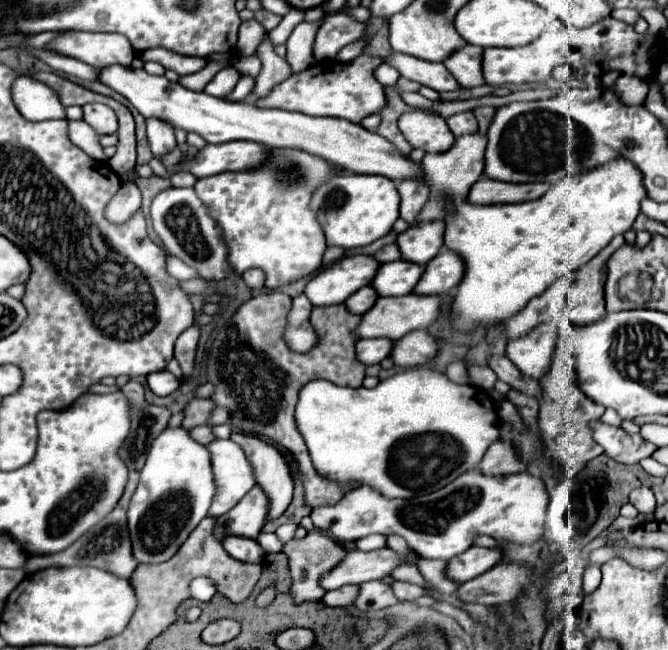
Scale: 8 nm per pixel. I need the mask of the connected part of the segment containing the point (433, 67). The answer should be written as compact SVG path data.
M396 51L382 57L382 61L392 65L394 69L398 69L402 77L406 77L410 81L416 81L420 85L426 85L426 87L430 87L438 93L456 91L460 87L458 81L454 81L454 77L450 77L450 73L446 71L446 67L442 63L422 61L418 57L402 55L402 53L396 53Z

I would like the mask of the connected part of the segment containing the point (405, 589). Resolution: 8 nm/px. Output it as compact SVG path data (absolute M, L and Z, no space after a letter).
M404 581L392 583L392 589L394 589L394 595L400 601L416 601L422 595L428 595L428 591L424 587L418 587L418 585L412 585L412 583L404 583Z

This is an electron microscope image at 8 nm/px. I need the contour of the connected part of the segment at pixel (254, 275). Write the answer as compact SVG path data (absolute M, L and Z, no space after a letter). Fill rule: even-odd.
M248 269L248 271L242 275L242 279L244 279L246 285L252 287L252 289L262 289L262 287L264 287L264 273L262 273L262 269Z

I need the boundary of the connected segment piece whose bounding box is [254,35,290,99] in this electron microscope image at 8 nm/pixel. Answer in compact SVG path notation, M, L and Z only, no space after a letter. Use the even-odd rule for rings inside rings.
M268 35L258 45L256 57L262 61L262 71L260 71L258 79L256 79L254 97L260 99L260 97L266 97L276 83L280 83L286 77L290 77L290 67L288 67L288 63L282 57L278 57L274 53L274 45L270 43Z

